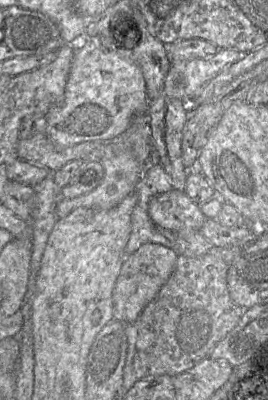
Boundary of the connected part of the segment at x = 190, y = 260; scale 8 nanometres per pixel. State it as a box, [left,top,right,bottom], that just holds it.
[133,246,246,381]

